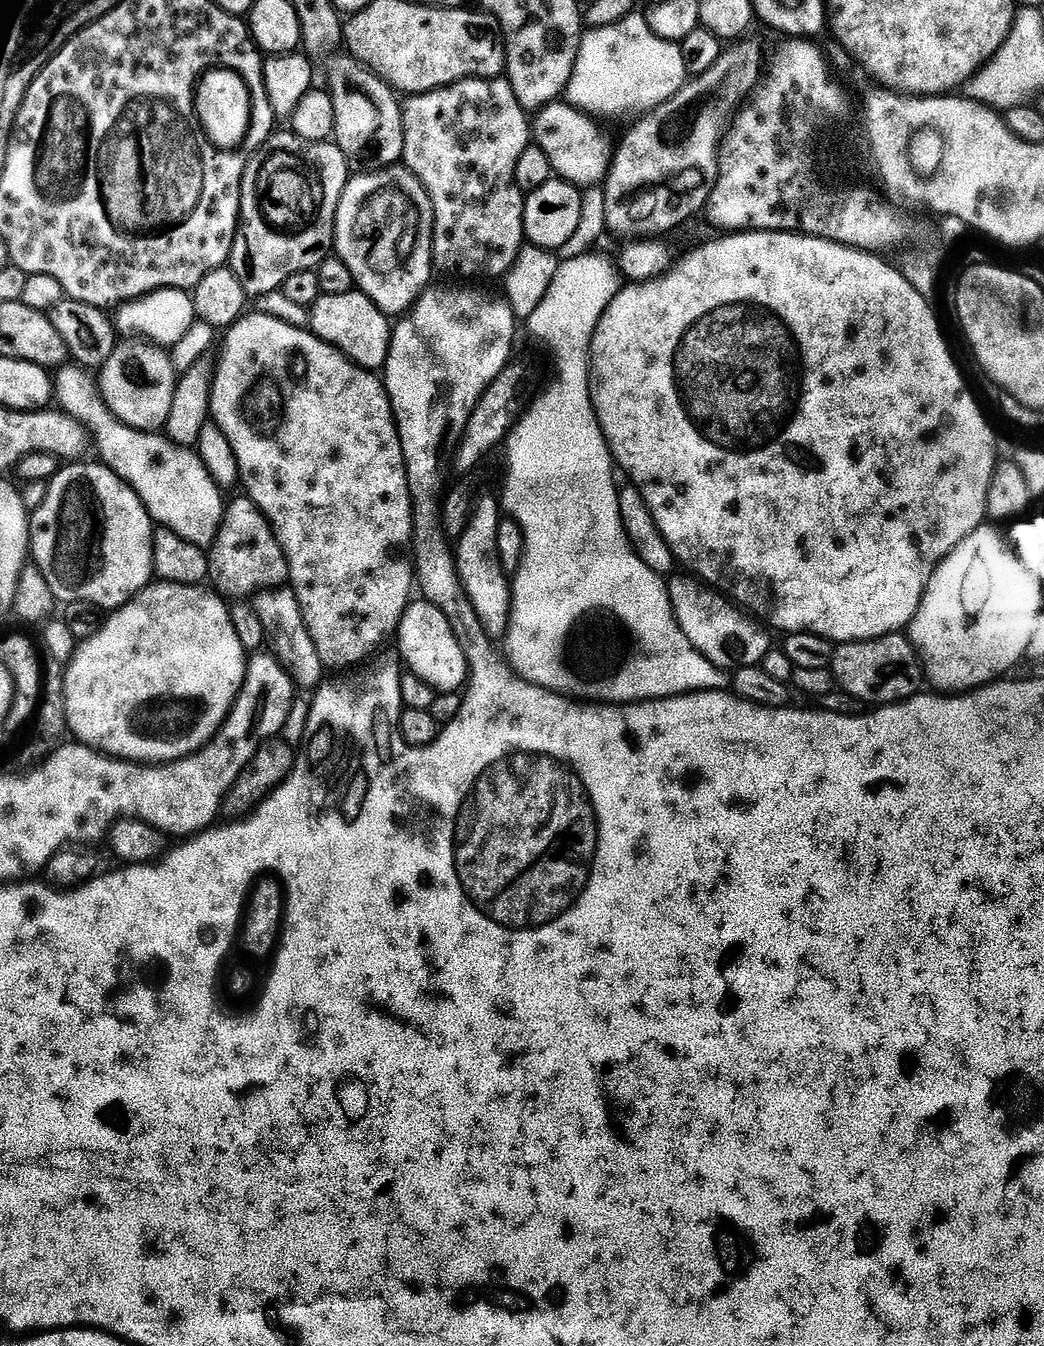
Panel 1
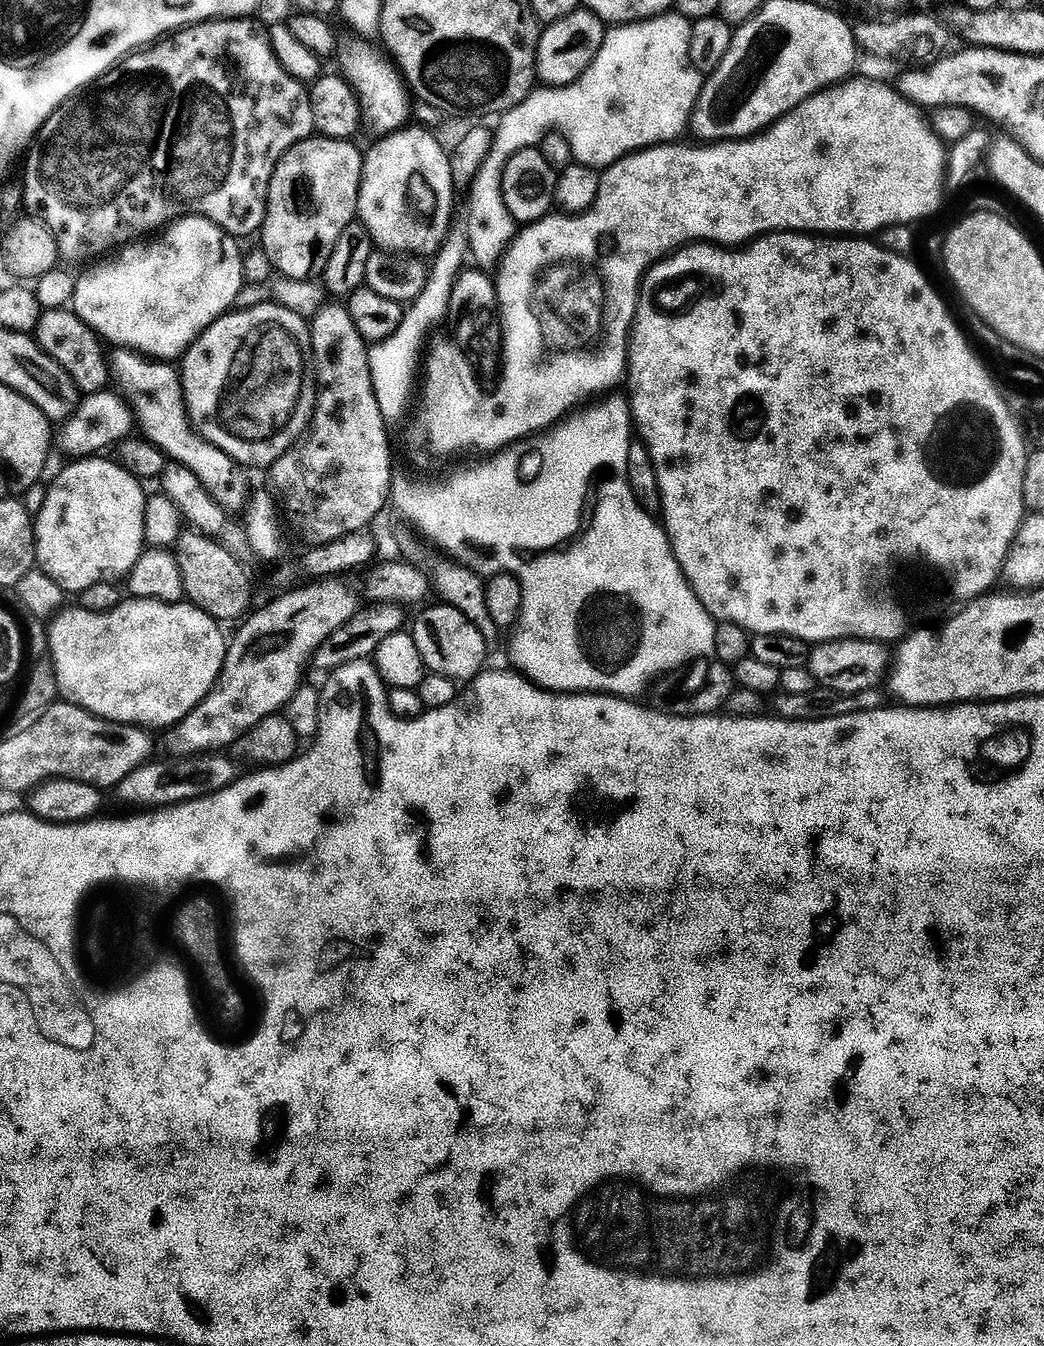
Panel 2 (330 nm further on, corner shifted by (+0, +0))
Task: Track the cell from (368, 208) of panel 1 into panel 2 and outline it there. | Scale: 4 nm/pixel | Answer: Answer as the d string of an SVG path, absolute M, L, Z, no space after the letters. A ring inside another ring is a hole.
M405 126L399 132L377 139L364 156L364 177L360 179L359 223L386 252L411 252L435 257L454 224L450 152L424 128Z

